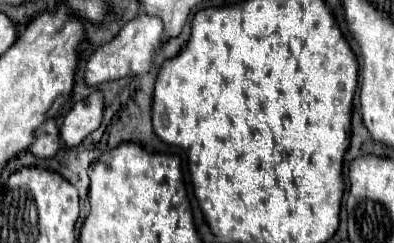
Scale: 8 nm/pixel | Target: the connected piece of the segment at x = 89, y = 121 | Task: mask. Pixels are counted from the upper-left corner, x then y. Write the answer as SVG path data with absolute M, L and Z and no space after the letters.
M95 90L85 100L73 104L61 126L61 136L65 146L69 148L79 146L91 132L95 132L101 126L103 110L105 110L105 100L101 90Z

